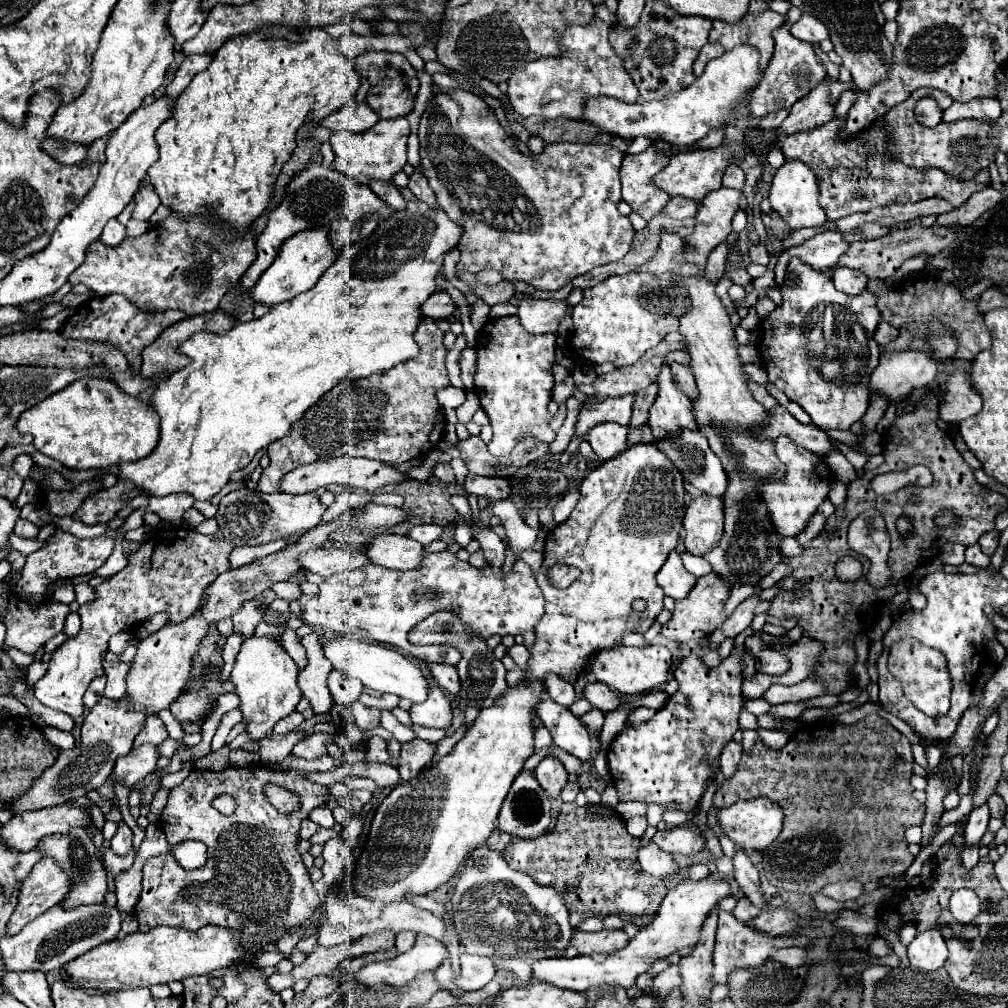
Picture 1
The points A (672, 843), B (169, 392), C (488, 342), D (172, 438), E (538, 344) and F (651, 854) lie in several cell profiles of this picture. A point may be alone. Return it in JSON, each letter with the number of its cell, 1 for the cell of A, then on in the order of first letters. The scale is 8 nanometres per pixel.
{"A":1,"B":2,"C":3,"D":2,"E":3,"F":4}

